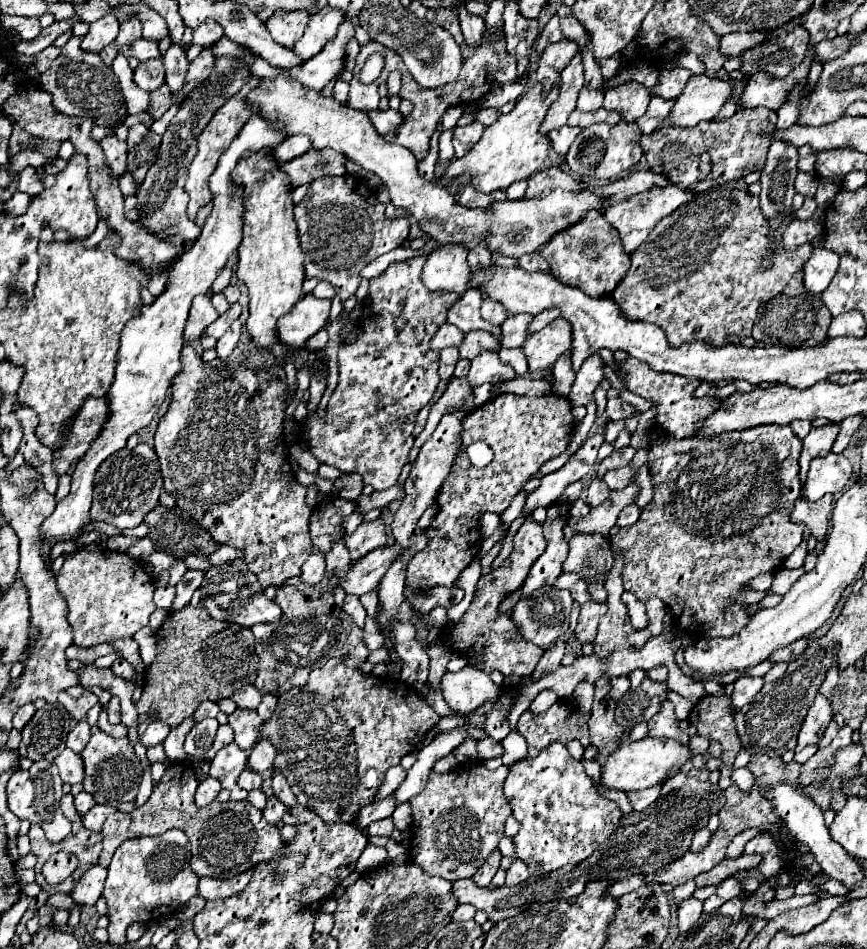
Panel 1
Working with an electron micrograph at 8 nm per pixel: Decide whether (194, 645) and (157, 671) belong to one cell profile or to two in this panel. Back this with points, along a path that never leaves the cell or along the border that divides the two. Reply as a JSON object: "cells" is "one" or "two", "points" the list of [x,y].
{"cells":"one","points":[[174,654]]}

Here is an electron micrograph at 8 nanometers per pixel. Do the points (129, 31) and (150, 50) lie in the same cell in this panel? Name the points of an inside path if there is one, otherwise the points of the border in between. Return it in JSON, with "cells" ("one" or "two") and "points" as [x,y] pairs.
{"cells":"two","points":[[119,47],[130,45],[132,42],[138,41],[140,38],[143,37]]}

